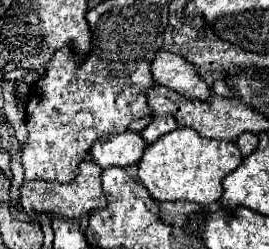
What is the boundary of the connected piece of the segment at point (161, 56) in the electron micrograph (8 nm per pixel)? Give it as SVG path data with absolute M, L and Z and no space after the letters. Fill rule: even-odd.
M161 50L157 52L151 70L153 70L153 80L159 86L175 90L185 98L199 98L199 100L211 98L211 88L203 82L197 68L189 64L183 56Z

